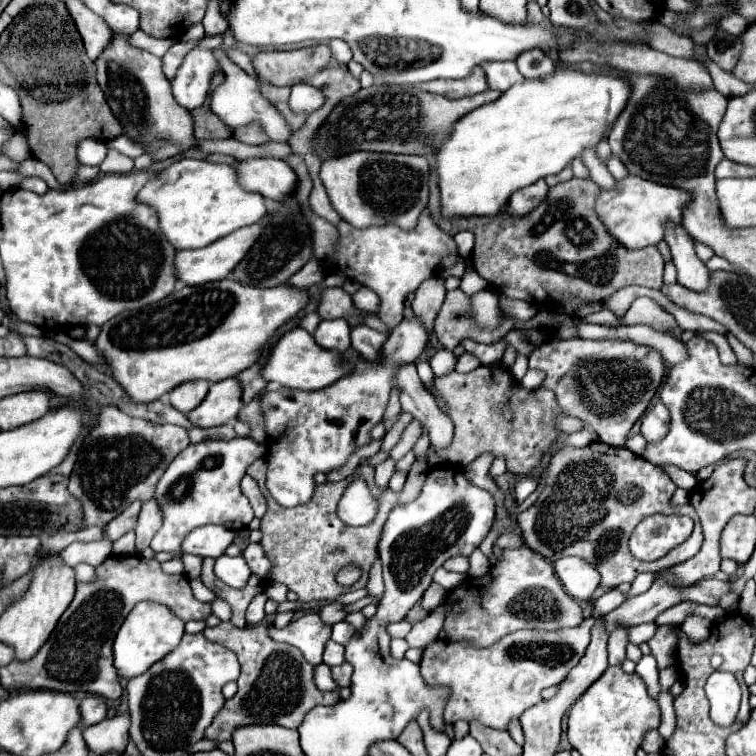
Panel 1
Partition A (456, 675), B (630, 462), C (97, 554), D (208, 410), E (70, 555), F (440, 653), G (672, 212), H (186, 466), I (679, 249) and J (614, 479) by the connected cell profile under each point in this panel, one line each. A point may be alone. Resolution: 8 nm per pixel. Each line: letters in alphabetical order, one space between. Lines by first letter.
A F
B J
C E
D
G
H
I

